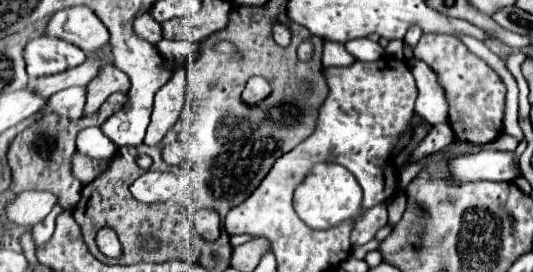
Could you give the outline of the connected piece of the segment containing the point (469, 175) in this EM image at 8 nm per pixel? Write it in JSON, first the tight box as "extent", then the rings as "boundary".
{"extent":[448,151,514,185],"boundary":[[[480,151],[464,155],[448,163],[452,185],[464,185],[470,181],[514,181],[514,153],[504,151]]]}

